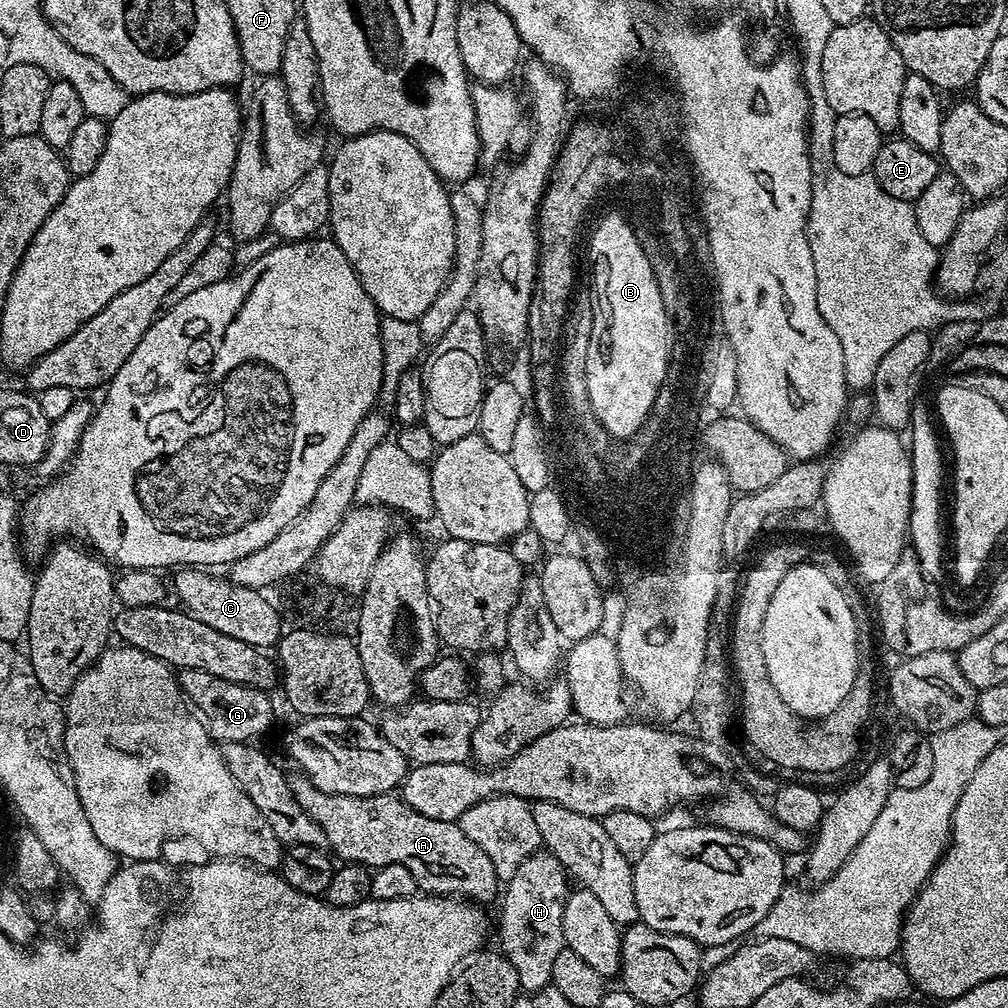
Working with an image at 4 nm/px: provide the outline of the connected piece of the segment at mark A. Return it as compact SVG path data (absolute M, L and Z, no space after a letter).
M302 774L291 777L298 806L322 826L326 845L341 861L363 865L369 870L397 864L414 874L421 893L455 896L469 902L497 899L498 881L494 862L466 834L459 823L438 822L418 814L396 794L386 796L343 796L318 790Z

